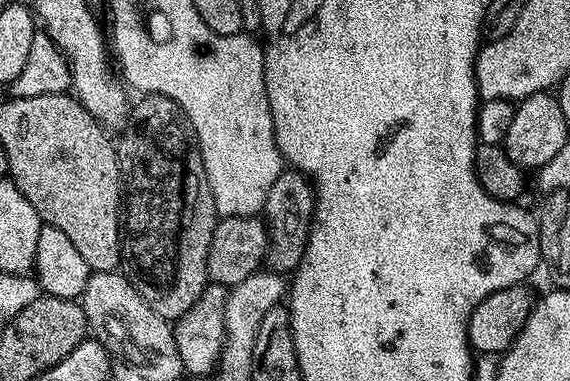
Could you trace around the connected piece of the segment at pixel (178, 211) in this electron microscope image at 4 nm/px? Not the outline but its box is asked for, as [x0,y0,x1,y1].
[116,94,217,321]

